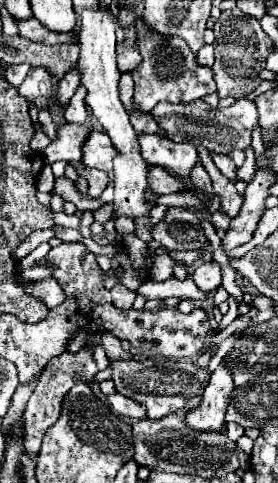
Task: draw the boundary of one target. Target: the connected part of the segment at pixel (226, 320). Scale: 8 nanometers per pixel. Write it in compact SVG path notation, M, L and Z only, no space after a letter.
M229 296L227 301L229 303L229 311L226 315L223 316L220 323L218 323L217 328L213 331L214 334L218 333L218 331L220 331L220 329L224 329L224 327L227 327L239 315L238 303L235 300L235 298L232 296Z

